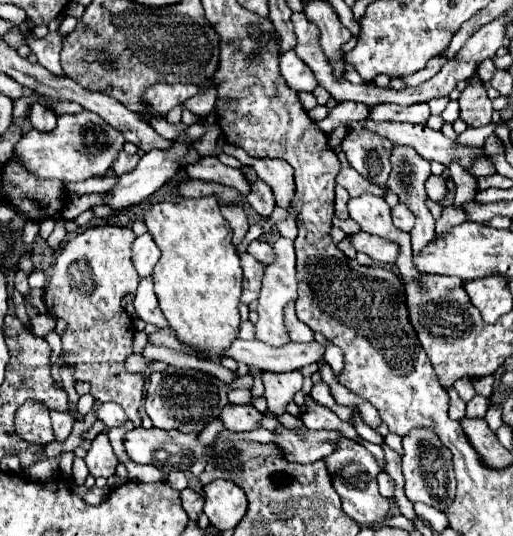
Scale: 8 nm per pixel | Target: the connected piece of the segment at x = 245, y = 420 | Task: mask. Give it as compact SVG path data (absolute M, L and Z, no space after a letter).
M227 404L217 416L225 428L243 432L243 430L255 430L259 428L259 420L263 418L261 412L257 412L251 404Z

